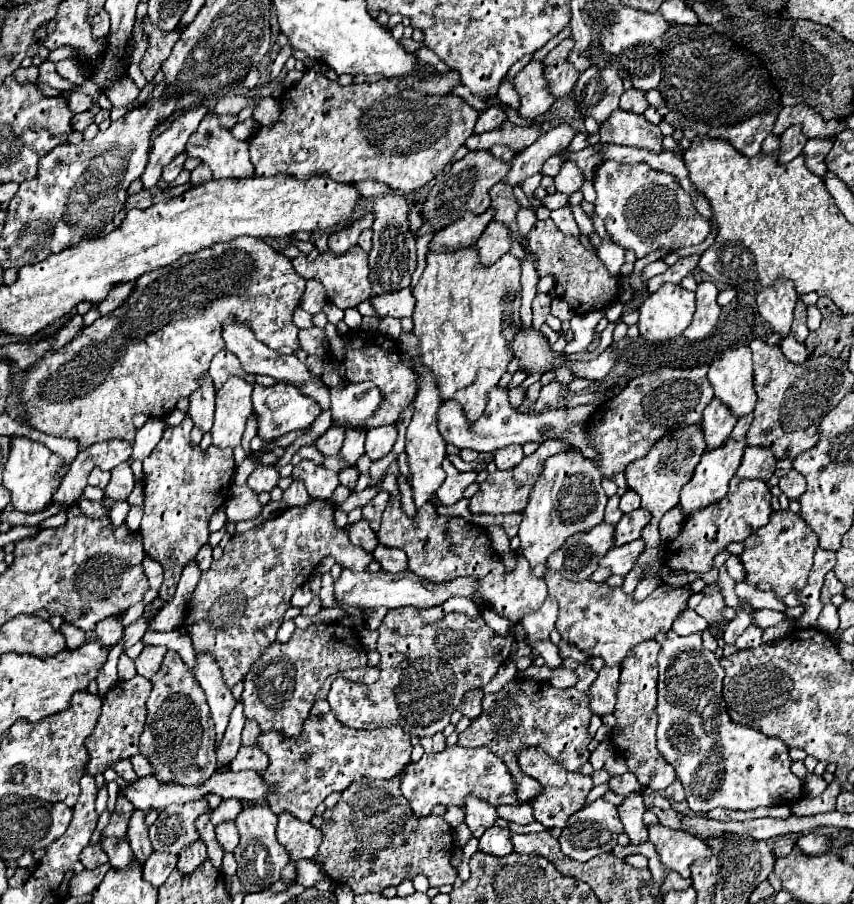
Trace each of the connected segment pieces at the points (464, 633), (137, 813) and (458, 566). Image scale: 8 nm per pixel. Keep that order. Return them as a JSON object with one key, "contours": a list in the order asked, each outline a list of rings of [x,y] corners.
{"contours":[[[[394,608],[388,610],[380,628],[378,628],[378,646],[380,652],[380,678],[372,686],[362,686],[354,682],[346,682],[344,678],[336,678],[328,704],[336,718],[350,728],[380,728],[380,726],[400,726],[410,736],[434,736],[442,732],[450,724],[450,714],[458,708],[466,690],[482,688],[496,674],[498,666],[504,664],[510,656],[512,636],[498,636],[492,628],[486,626],[482,618],[470,620],[464,614],[446,614],[436,624],[424,624],[418,616],[416,608]]],[[[134,810],[132,820],[128,824],[128,842],[130,842],[130,848],[134,850],[136,862],[140,862],[140,864],[144,864],[148,860],[148,856],[154,852],[150,838],[148,838],[148,828],[144,824],[144,816],[146,814],[142,810]]],[[[400,496],[390,500],[382,514],[382,526],[376,536],[384,546],[404,550],[408,556],[408,570],[416,576],[426,576],[426,580],[434,584],[474,576],[478,580],[478,596],[482,596],[482,606],[492,608],[498,616],[508,618],[512,624],[518,624],[522,616],[538,610],[548,596],[544,580],[530,572],[526,558],[518,556],[516,568],[506,572],[502,556],[492,548],[484,528],[468,524],[458,516],[442,516],[430,502],[424,504],[414,518],[408,518],[400,510]]]]}

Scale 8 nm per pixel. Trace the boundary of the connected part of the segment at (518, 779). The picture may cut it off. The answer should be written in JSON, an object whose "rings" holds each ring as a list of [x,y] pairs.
{"rings":[[[584,664],[576,668],[576,676],[578,682],[564,690],[554,688],[548,682],[514,678],[500,692],[484,696],[482,714],[458,736],[460,746],[488,746],[496,756],[504,760],[514,776],[518,800],[522,802],[532,800],[530,796],[538,796],[538,792],[542,792],[542,784],[538,784],[538,780],[530,776],[522,776],[522,770],[518,768],[518,752],[522,752],[522,748],[538,748],[546,752],[556,764],[560,764],[568,772],[580,772],[590,758],[590,684],[596,680],[596,672],[590,664]]]}

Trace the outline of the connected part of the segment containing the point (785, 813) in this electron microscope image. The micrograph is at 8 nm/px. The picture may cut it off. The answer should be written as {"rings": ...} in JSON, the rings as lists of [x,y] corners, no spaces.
{"rings":[[[770,806],[770,808],[768,808],[768,812],[766,812],[766,810],[750,812],[750,818],[758,818],[758,816],[772,816],[772,818],[788,818],[788,816],[790,816],[790,808],[788,808],[788,806]]]}

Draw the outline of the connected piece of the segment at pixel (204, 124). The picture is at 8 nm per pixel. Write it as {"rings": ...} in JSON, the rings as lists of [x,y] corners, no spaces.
{"rings":[[[212,112],[200,122],[198,130],[188,138],[188,142],[186,142],[186,154],[188,154],[188,156],[194,156],[194,158],[200,158],[204,164],[208,164],[216,180],[254,176],[254,164],[250,162],[248,142],[236,140],[236,138],[230,134],[230,130],[226,130],[226,128],[222,128],[222,126],[218,124],[218,116],[212,114]]]}

